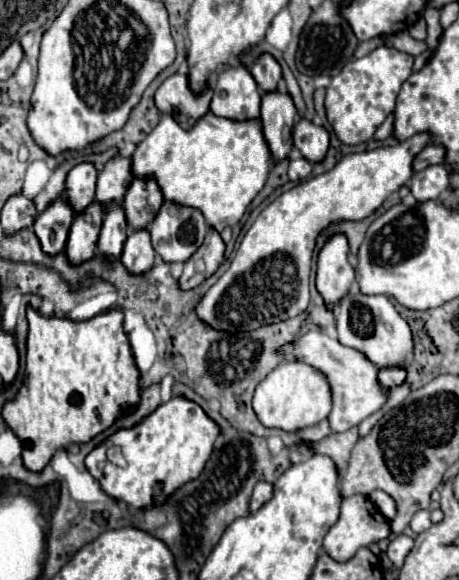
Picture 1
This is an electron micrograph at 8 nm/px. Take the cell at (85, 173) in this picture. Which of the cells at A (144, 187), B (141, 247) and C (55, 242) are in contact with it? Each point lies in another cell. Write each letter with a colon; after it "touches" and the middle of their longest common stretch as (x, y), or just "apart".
A: apart
B: apart
C: touches (70, 203)

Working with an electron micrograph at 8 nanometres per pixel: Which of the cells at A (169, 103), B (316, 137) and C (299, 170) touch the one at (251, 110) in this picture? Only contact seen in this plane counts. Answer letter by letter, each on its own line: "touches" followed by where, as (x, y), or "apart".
A: touches (211, 97)
B: apart
C: apart

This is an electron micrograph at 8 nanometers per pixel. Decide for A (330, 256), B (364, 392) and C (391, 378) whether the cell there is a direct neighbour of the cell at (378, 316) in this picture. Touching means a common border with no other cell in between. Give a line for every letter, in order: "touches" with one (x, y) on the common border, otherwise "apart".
A: touches (343, 296)
B: touches (359, 351)
C: touches (391, 366)

